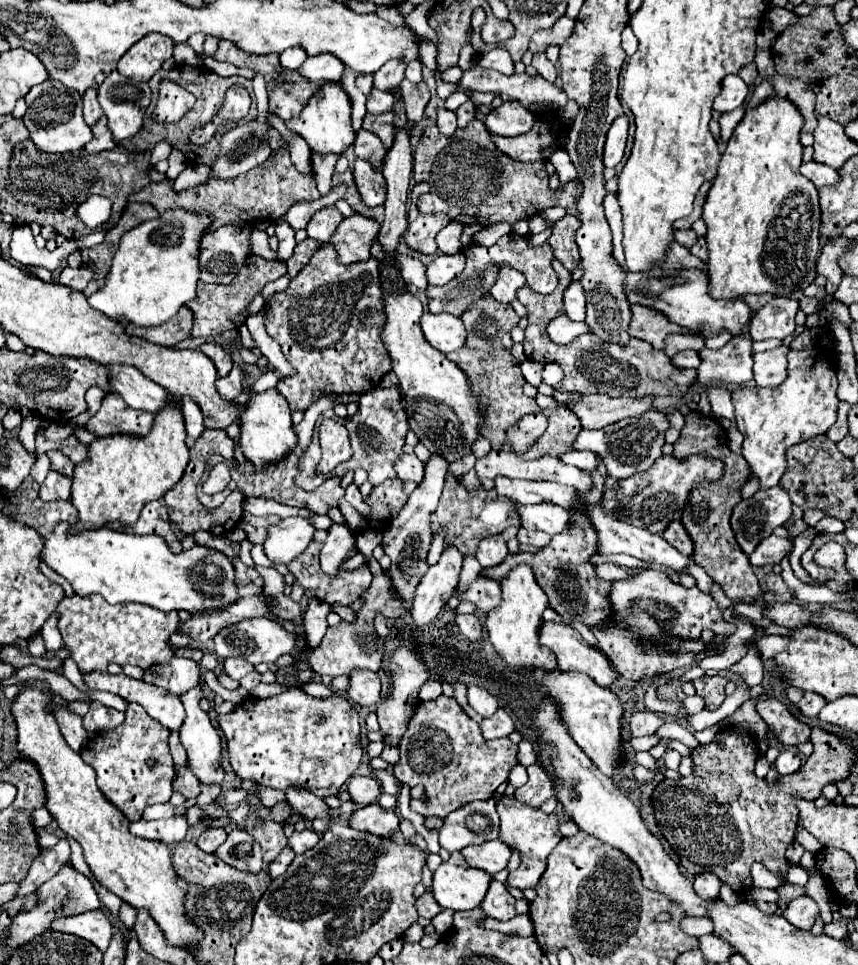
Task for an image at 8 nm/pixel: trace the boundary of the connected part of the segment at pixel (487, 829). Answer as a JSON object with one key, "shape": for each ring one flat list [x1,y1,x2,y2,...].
{"shape":[[473,801,447,815,439,831,439,843,449,853,469,845,483,845,499,837,499,815,495,801]]}

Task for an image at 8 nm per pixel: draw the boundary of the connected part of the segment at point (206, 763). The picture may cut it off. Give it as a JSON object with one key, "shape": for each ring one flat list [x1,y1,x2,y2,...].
{"shape":[[195,687,191,691,187,691,185,695,181,695,181,701,185,705,185,723,181,725,181,743,187,751,187,759,189,759,189,769,193,771,193,775,197,775,197,779,201,783,215,783,215,785,221,785,225,781,225,769,221,765,223,761,223,749,221,749,221,737,217,733,217,729,211,725,209,721,209,715,205,711,199,709,199,701,203,697,203,689,201,687]]}

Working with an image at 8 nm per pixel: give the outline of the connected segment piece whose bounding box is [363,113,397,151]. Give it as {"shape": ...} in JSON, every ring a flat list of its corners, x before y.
{"shape":[[383,113,383,115,365,115,363,119,363,129,373,131,385,145,385,151,389,151,393,147,395,141,395,125,393,125,395,115,393,113]]}

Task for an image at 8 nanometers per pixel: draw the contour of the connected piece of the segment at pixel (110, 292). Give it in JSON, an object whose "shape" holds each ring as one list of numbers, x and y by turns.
{"shape":[[177,211,173,215,177,219,173,223,159,217,159,219,145,221,133,227,121,237,119,249,113,257,111,271,105,277,105,285,87,299,89,305,93,305,93,309,105,313,107,317,115,321,127,319,129,323,139,325,139,327,155,327,155,325,163,325,165,321,169,321,185,303,189,303,195,297,195,285,199,281,199,261,197,261,199,241,201,241,203,231,209,227,211,219,207,213]]}

